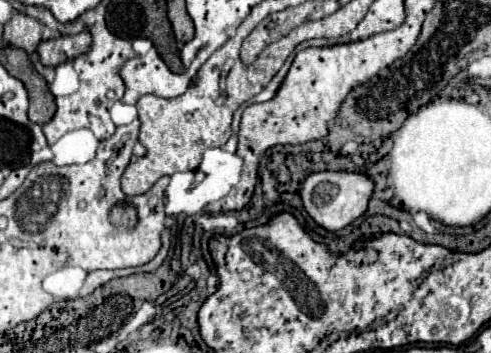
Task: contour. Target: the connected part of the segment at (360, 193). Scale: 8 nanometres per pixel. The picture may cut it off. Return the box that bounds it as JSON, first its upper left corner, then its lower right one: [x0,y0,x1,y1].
[301,172,373,232]

